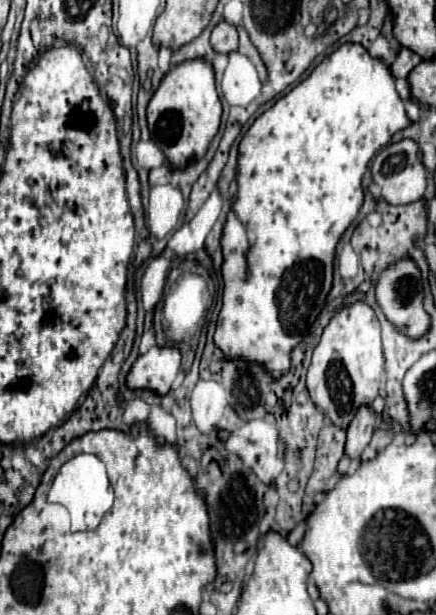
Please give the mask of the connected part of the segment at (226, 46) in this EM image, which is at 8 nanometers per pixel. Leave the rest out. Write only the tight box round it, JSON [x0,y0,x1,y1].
[211,21,237,55]

